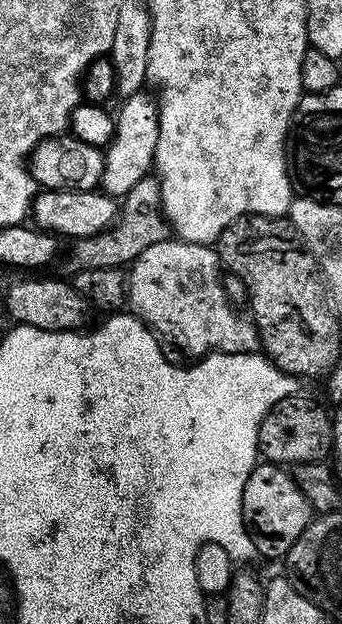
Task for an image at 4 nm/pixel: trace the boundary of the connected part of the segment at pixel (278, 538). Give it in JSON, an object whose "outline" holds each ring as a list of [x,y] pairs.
{"outline":[[[262,461],[253,467],[253,470],[247,476],[247,484],[243,484],[243,520],[245,529],[249,531],[253,541],[253,550],[261,553],[265,558],[284,559],[285,554],[299,540],[299,536],[309,527],[315,511],[309,505],[307,496],[299,490],[299,484],[295,484],[292,473],[284,465],[274,464],[272,462]]]}

